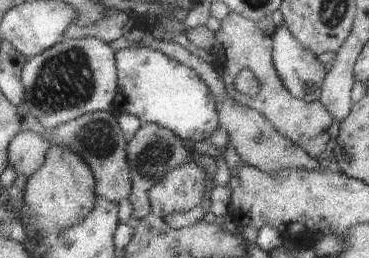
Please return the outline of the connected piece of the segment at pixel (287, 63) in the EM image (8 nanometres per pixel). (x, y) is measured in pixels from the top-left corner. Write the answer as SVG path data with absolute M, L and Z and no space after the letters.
M282 20L278 24L275 38L273 39L273 57L276 69L283 79L284 85L292 92L292 95L306 102L318 102L323 94L323 85L327 79L324 63L318 61L315 52L304 47L295 35L292 35L288 25Z

